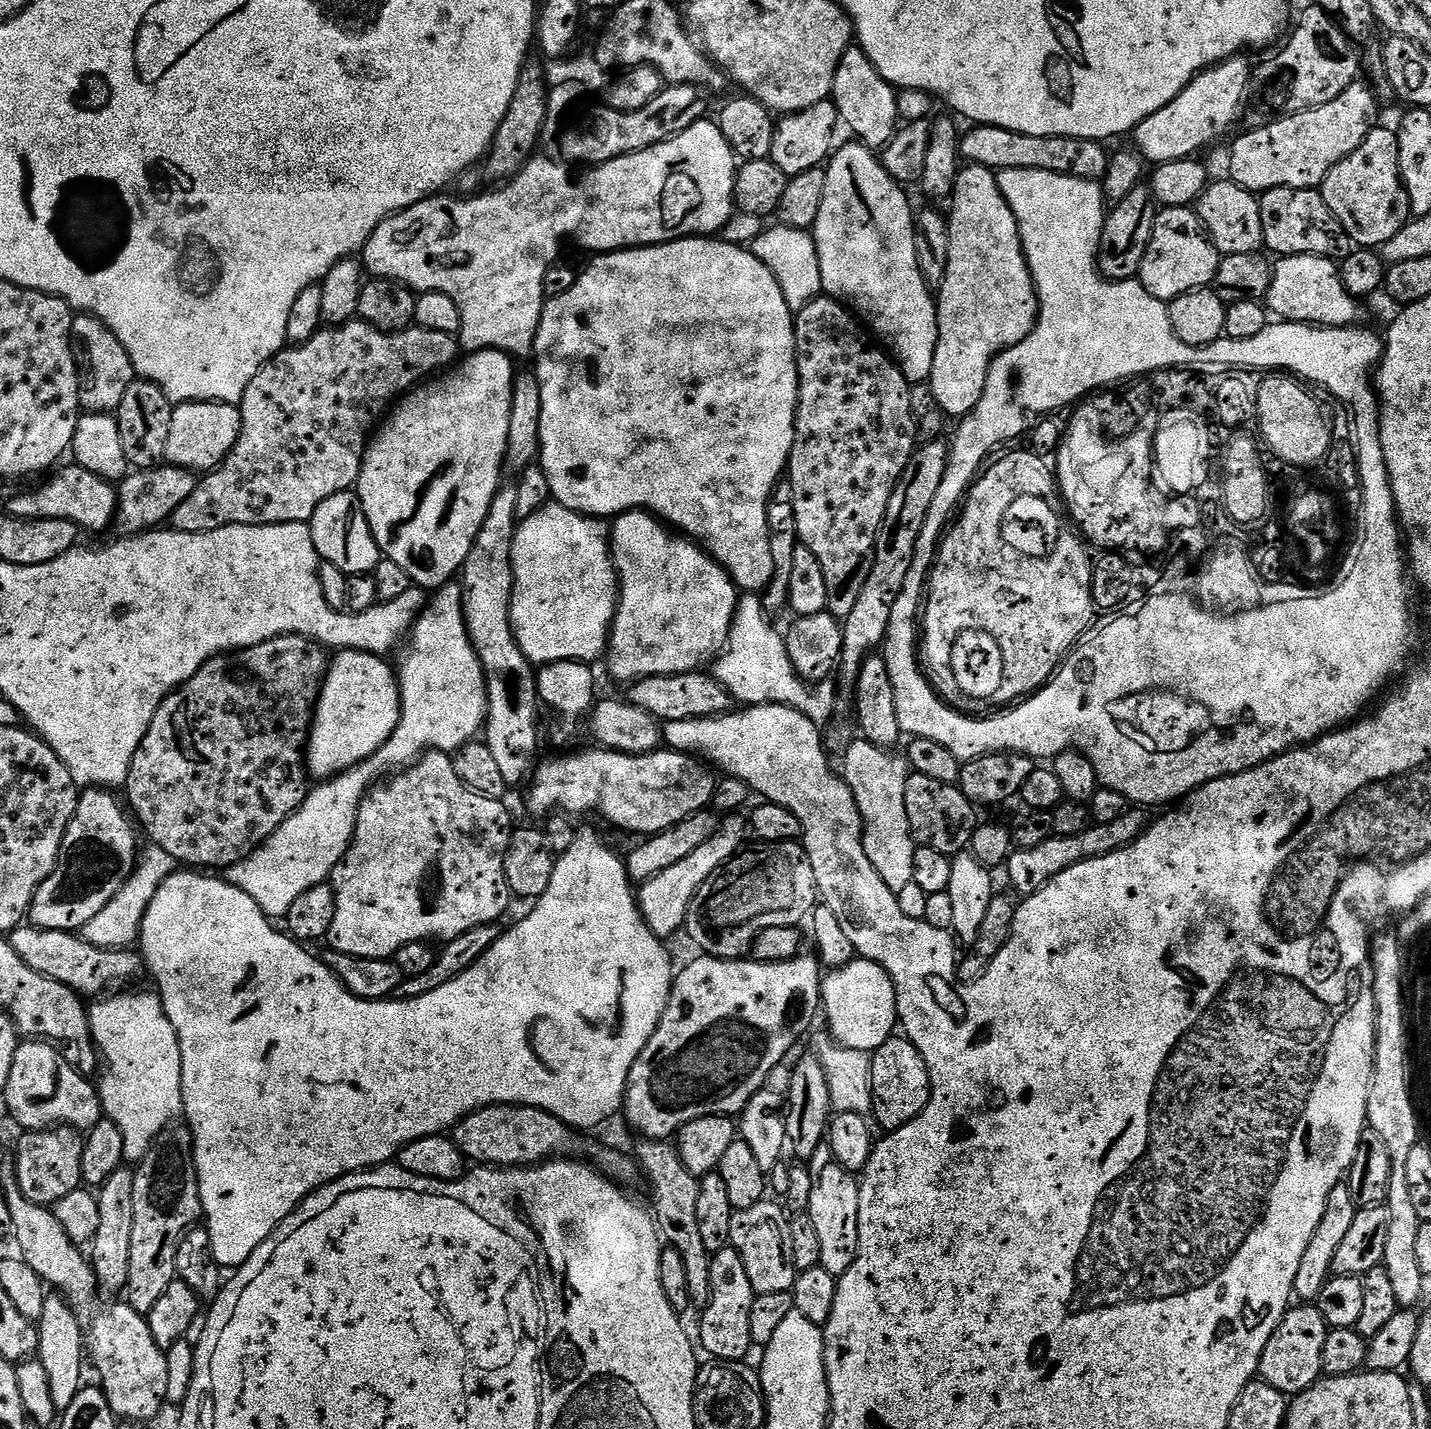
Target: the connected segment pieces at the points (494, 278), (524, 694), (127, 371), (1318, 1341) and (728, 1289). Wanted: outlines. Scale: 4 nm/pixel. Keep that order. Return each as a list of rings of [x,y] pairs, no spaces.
[[[705,118],[694,122],[686,130],[672,137],[671,140],[663,140],[660,144],[650,146],[646,150],[638,150],[634,154],[626,154],[614,158],[605,164],[585,167],[584,172],[571,172],[567,163],[559,159],[551,160],[548,156],[533,155],[531,160],[525,162],[523,168],[507,181],[503,186],[496,186],[493,192],[481,191],[477,195],[467,198],[457,198],[452,194],[437,194],[427,196],[422,202],[410,206],[401,212],[395,212],[389,220],[383,220],[370,234],[362,249],[362,263],[364,271],[369,277],[377,280],[393,280],[399,284],[405,284],[413,292],[441,292],[450,294],[454,298],[458,311],[462,313],[462,326],[458,333],[458,344],[461,349],[469,353],[480,352],[483,348],[493,348],[499,352],[506,352],[513,358],[519,356],[533,355],[536,347],[536,335],[538,334],[538,322],[542,318],[542,310],[546,303],[544,294],[544,279],[546,270],[565,251],[564,244],[577,244],[580,248],[589,248],[592,254],[603,254],[605,252],[620,252],[624,248],[649,248],[655,244],[668,244],[671,240],[684,240],[687,236],[715,237],[732,220],[734,213],[734,197],[736,194],[736,173],[738,171],[738,157],[733,152],[730,142],[722,138],[722,130],[719,123],[710,122]]]
[[[514,486],[500,487],[490,502],[490,510],[486,510],[486,522],[482,522],[482,530],[478,530],[478,538],[474,538],[474,546],[470,546],[462,569],[462,624],[468,627],[471,651],[480,659],[488,684],[488,719],[482,729],[482,739],[490,746],[509,786],[523,785],[538,763],[536,751],[540,748],[542,711],[536,689],[537,669],[518,646],[512,628],[512,551],[518,527],[517,510],[518,490]]]
[[[76,314],[72,318],[72,353],[78,374],[78,398],[80,407],[85,413],[115,413],[116,407],[122,402],[126,390],[137,379],[134,366],[130,362],[130,354],[114,338],[114,334],[97,316]]]
[[[1304,1302],[1299,1306],[1289,1307],[1280,1319],[1280,1325],[1274,1330],[1270,1342],[1266,1342],[1266,1350],[1260,1359],[1259,1379],[1274,1386],[1274,1390],[1282,1390],[1289,1398],[1295,1398],[1299,1392],[1306,1391],[1321,1379],[1324,1371],[1322,1349],[1326,1346],[1329,1331],[1329,1324],[1316,1306]]]
[[[731,1246],[712,1257],[710,1290],[710,1302],[703,1308],[701,1316],[704,1317],[700,1320],[699,1347],[704,1347],[712,1360],[747,1361],[748,1351],[754,1348],[750,1338],[750,1306],[754,1306],[757,1294],[754,1286],[750,1286],[750,1277],[746,1275],[746,1266],[742,1266],[742,1258]]]

